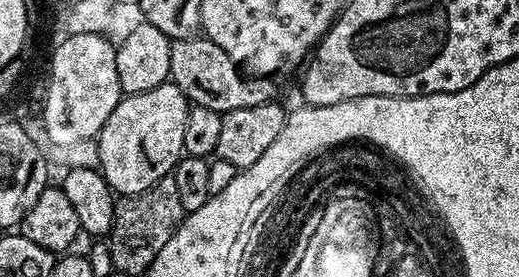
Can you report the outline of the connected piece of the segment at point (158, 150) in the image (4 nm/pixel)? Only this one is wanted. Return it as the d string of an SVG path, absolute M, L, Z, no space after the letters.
M168 80L149 92L120 97L97 139L101 148L99 170L116 195L140 194L174 171L185 151L185 120L189 103L185 92Z

